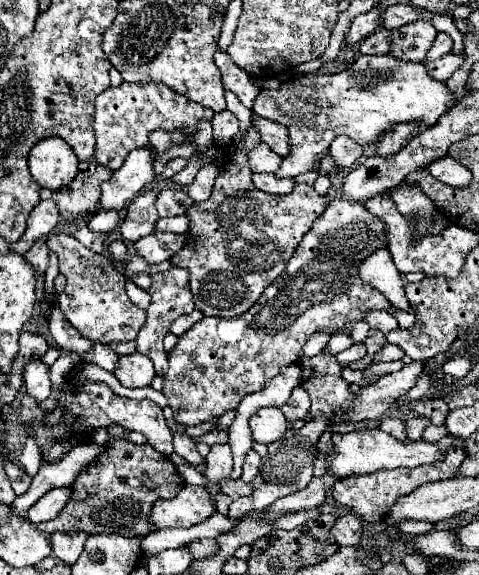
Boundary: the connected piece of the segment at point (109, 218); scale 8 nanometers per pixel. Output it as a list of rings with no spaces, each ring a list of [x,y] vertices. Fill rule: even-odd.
[[[97,212],[97,216],[89,220],[89,228],[95,232],[105,232],[113,230],[119,222],[121,222],[121,212]]]

